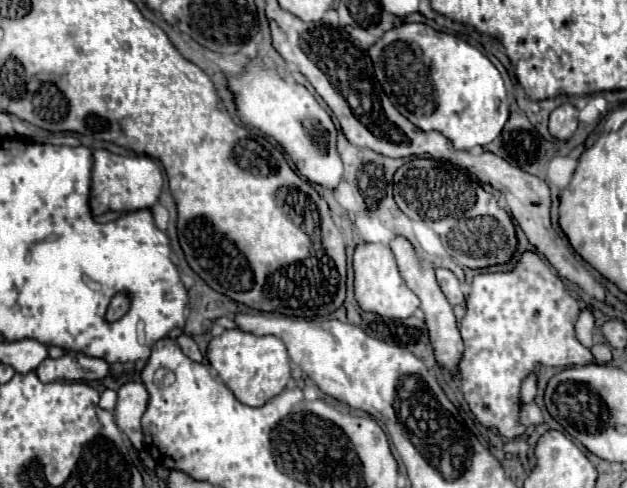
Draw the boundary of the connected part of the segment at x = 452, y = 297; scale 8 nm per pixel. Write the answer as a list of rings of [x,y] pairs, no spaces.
[[[437,269],[435,273],[437,273],[437,283],[439,283],[443,295],[447,297],[447,301],[451,305],[461,305],[465,301],[465,297],[463,297],[463,291],[461,291],[457,277],[449,269]]]

